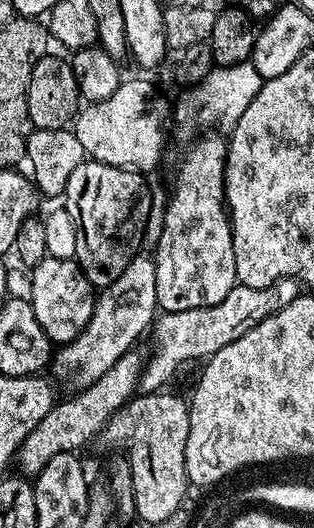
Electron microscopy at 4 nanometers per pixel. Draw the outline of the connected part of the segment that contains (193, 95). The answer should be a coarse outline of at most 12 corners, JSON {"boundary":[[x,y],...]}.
{"boundary":[[249,61],[213,67],[172,108],[186,142],[214,118],[232,131],[261,89]]}

